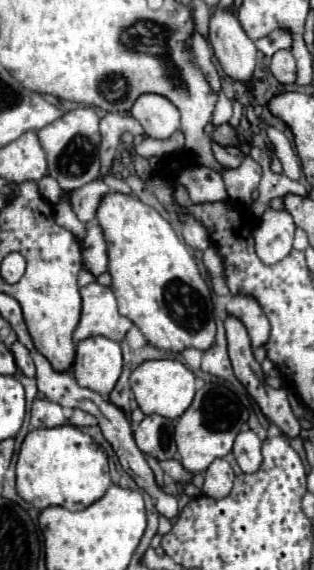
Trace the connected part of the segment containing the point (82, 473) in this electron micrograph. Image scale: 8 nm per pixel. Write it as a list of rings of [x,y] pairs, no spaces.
[[[72,424],[28,432],[16,462],[16,490],[38,510],[50,506],[88,508],[110,488],[110,470],[104,450]]]

